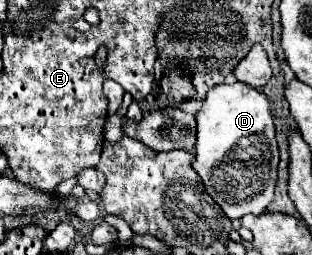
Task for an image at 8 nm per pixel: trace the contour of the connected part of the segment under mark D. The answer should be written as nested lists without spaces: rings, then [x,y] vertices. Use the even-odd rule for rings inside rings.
[[[233,82],[209,90],[195,116],[197,142],[193,170],[203,180],[205,192],[231,220],[241,220],[245,214],[261,216],[273,202],[279,150],[269,106],[261,90]]]

